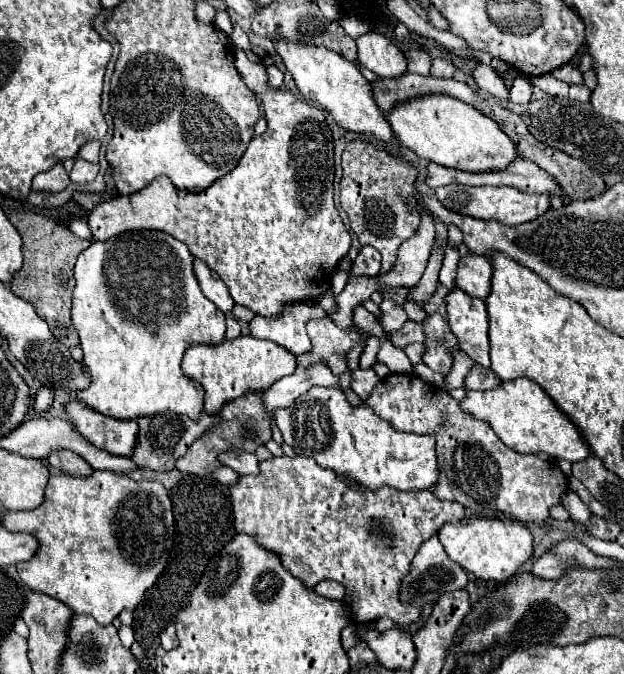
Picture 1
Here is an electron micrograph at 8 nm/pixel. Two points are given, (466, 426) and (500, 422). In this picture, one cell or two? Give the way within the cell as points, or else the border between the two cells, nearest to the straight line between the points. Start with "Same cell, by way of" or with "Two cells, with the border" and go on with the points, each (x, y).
Two cells, with the border (459, 401), (463, 413), (468, 413), (475, 419), (488, 423), (509, 449), (523, 455), (537, 455)

